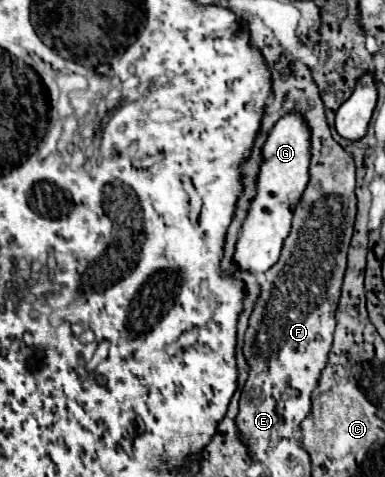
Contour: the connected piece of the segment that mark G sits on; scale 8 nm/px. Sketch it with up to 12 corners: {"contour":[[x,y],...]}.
{"contour":[[286,114],[262,146],[232,262],[270,270],[308,184],[308,128]]}

